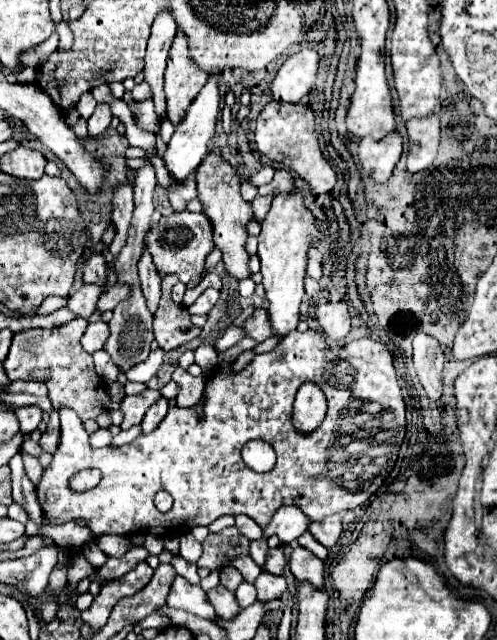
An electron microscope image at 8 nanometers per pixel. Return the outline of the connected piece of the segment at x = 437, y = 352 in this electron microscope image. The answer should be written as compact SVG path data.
M417 333L413 339L413 361L427 395L431 399L439 399L443 393L441 371L445 363L445 353L439 341L427 333Z

